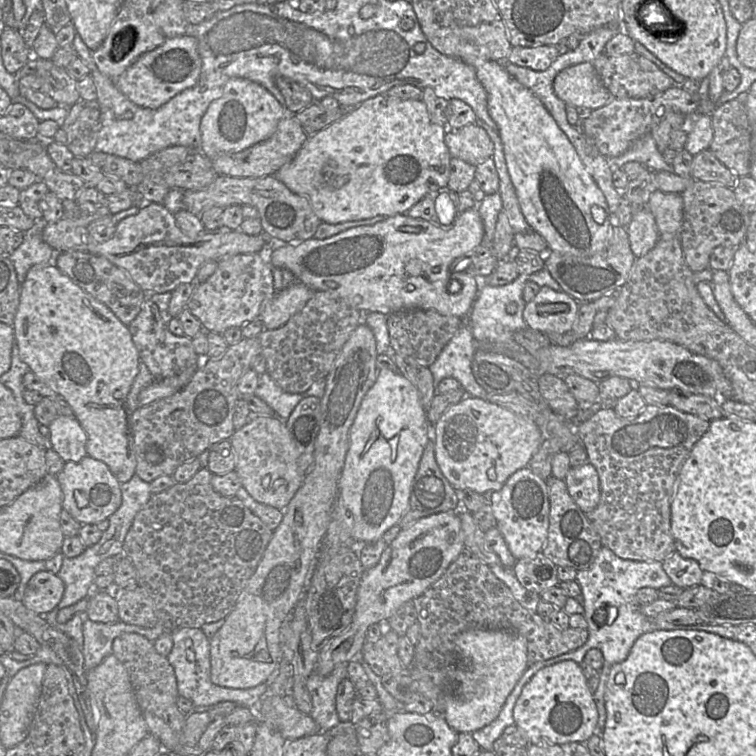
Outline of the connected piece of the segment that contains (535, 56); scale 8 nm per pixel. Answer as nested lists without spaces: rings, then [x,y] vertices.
[[[553,45],[513,46],[508,61],[535,71],[545,71],[559,55],[558,49]]]

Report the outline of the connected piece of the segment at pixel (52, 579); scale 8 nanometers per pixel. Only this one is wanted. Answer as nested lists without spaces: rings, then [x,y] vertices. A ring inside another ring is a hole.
[[[40,571],[29,580],[22,602],[31,611],[46,614],[60,603],[64,590],[64,582],[57,574]]]

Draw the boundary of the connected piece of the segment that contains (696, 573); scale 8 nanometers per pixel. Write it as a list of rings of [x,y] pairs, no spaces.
[[[674,551],[662,564],[672,584],[676,586],[686,589],[702,583],[704,571],[694,559],[683,558]]]

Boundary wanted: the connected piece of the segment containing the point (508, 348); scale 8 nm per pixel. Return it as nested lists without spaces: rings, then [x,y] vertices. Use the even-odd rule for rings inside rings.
[[[544,267],[542,270],[538,271],[538,272],[535,272],[533,274],[520,274],[513,282],[509,283],[509,284],[506,284],[506,285],[502,285],[502,286],[490,286],[490,285],[487,285],[485,284],[485,278],[483,278],[484,276],[476,276],[475,279],[476,279],[476,282],[477,282],[477,287],[478,287],[478,295],[472,305],[472,308],[468,314],[468,325],[463,325],[463,326],[468,326],[469,329],[471,330],[472,332],[472,335],[474,337],[474,339],[478,342],[478,347],[479,349],[484,349],[486,351],[489,351],[489,352],[494,352],[494,353],[497,353],[497,354],[503,354],[507,357],[514,357],[515,355],[517,355],[518,352],[527,352],[523,347],[521,347],[518,343],[516,343],[516,341],[514,340],[514,333],[518,330],[522,330],[522,329],[525,329],[526,327],[528,327],[523,319],[523,311],[524,311],[524,307],[525,305],[527,304],[524,300],[523,300],[523,297],[522,297],[522,294],[523,294],[523,288],[524,288],[524,285],[527,281],[533,281],[535,282],[536,284],[538,284],[540,287],[542,286],[548,286],[550,287],[551,289],[553,289],[554,291],[556,292],[559,292],[559,291],[563,291],[561,286],[557,283],[556,280],[554,280],[554,278],[551,276],[551,274],[549,273],[548,269],[546,267]],[[511,302],[514,302],[517,304],[517,310],[514,314],[508,314],[506,312],[506,306],[511,303]]]

